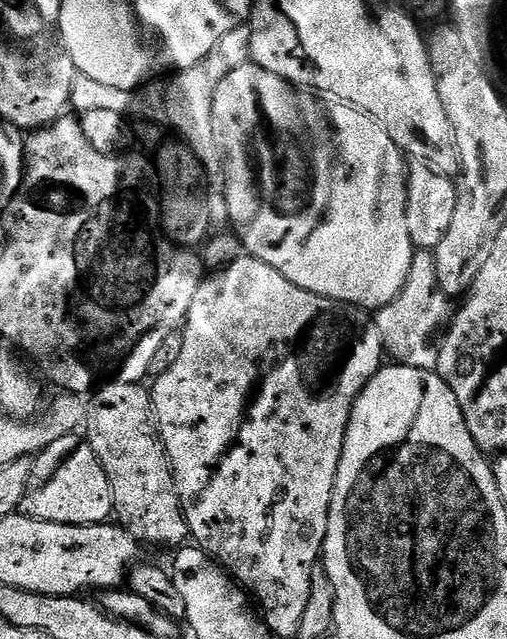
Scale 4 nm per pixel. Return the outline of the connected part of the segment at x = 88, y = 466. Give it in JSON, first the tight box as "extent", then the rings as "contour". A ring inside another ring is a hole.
{"extent":[20,434,114,527],"contour":[[[77,434],[65,435],[60,441],[52,441],[52,445],[48,445],[34,459],[34,472],[26,496],[22,498],[20,511],[33,519],[60,525],[83,527],[107,522],[114,514],[110,479],[104,473],[96,453],[92,453],[90,444]]]}

